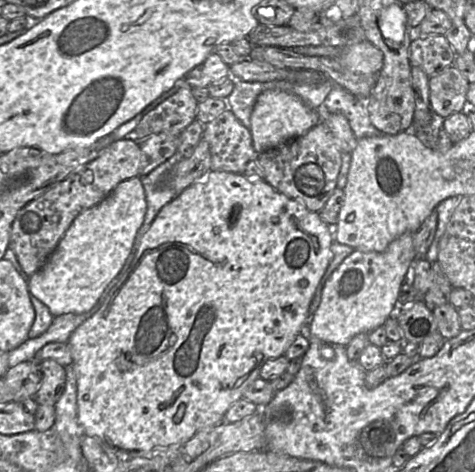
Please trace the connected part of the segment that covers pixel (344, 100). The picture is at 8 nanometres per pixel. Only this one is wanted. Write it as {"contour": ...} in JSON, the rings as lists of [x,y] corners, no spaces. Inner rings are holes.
{"contour":[[[334,86],[323,102],[328,112],[340,113],[346,117],[356,139],[387,135],[371,123],[368,104],[369,98],[356,97],[341,86]]]}

